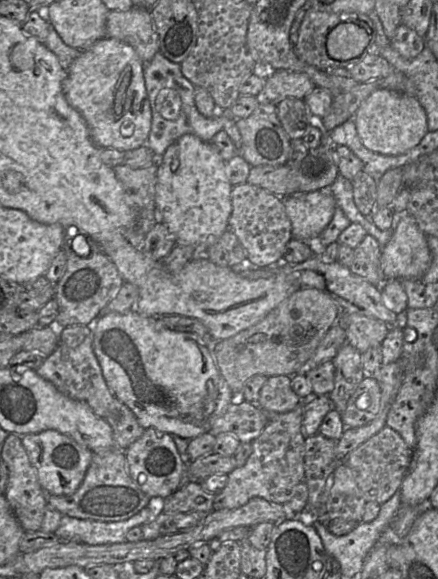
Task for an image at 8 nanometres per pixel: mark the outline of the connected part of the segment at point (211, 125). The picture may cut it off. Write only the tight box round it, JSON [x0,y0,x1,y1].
[143,52,229,158]

